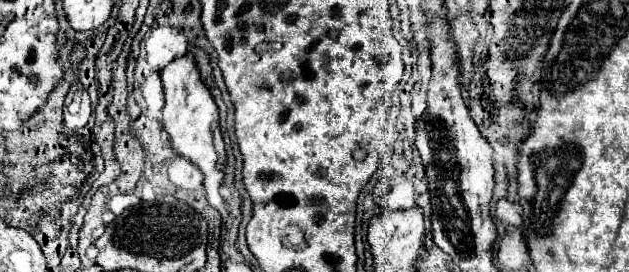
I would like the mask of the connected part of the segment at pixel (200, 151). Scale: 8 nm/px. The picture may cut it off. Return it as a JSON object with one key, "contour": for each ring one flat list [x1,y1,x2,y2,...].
{"contour":[[185,53,181,57,175,57,169,65,163,67,161,71,161,79,163,79,163,87,165,87,165,107,163,107,163,127,165,131,169,133,169,139,171,139,171,145,173,149,181,155,181,157,187,157,191,159,203,173,205,173,205,191,207,191,207,199,209,203,217,209,217,211,225,211,225,201,219,193,219,187,223,183,223,177,225,177,225,161,227,157,223,153,217,153,217,147,215,147,215,133,219,133,221,137,221,131,219,131,219,109,209,93,209,89,203,85,201,81,201,75,199,75,199,69,195,65,195,57,193,53]]}

